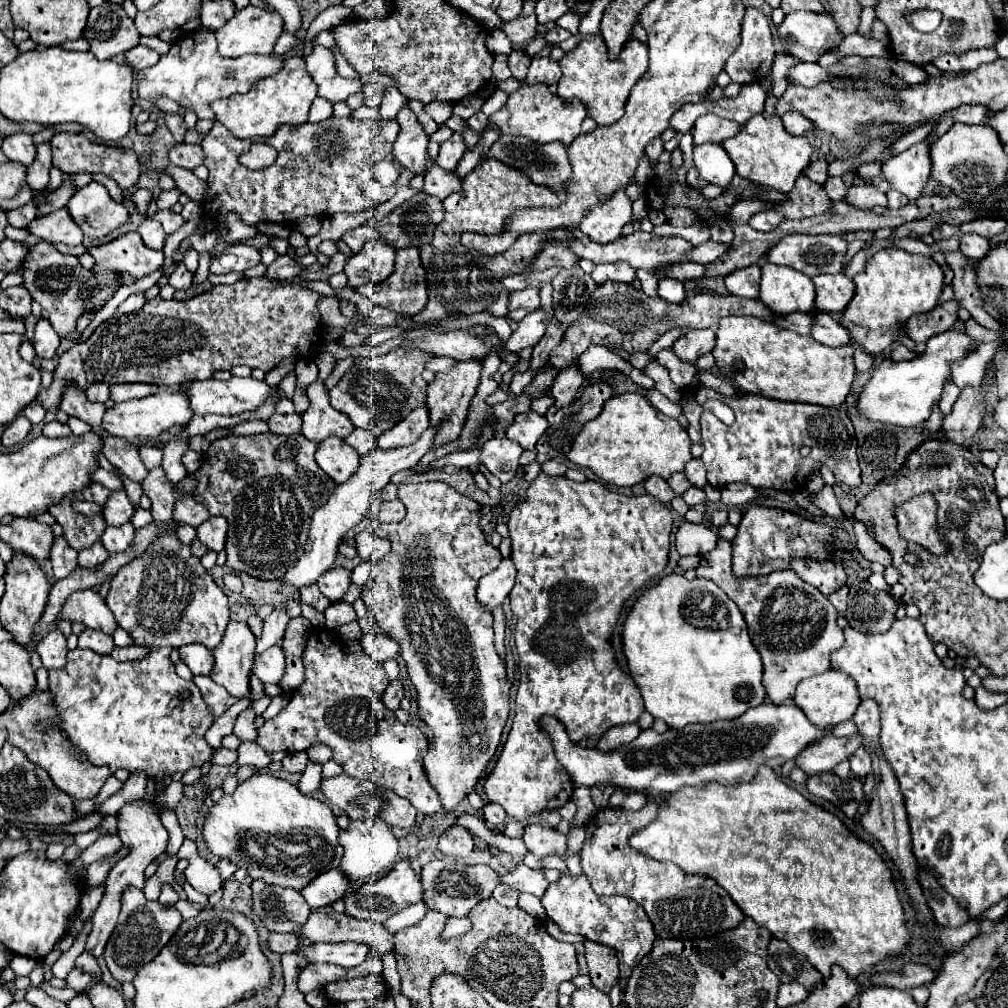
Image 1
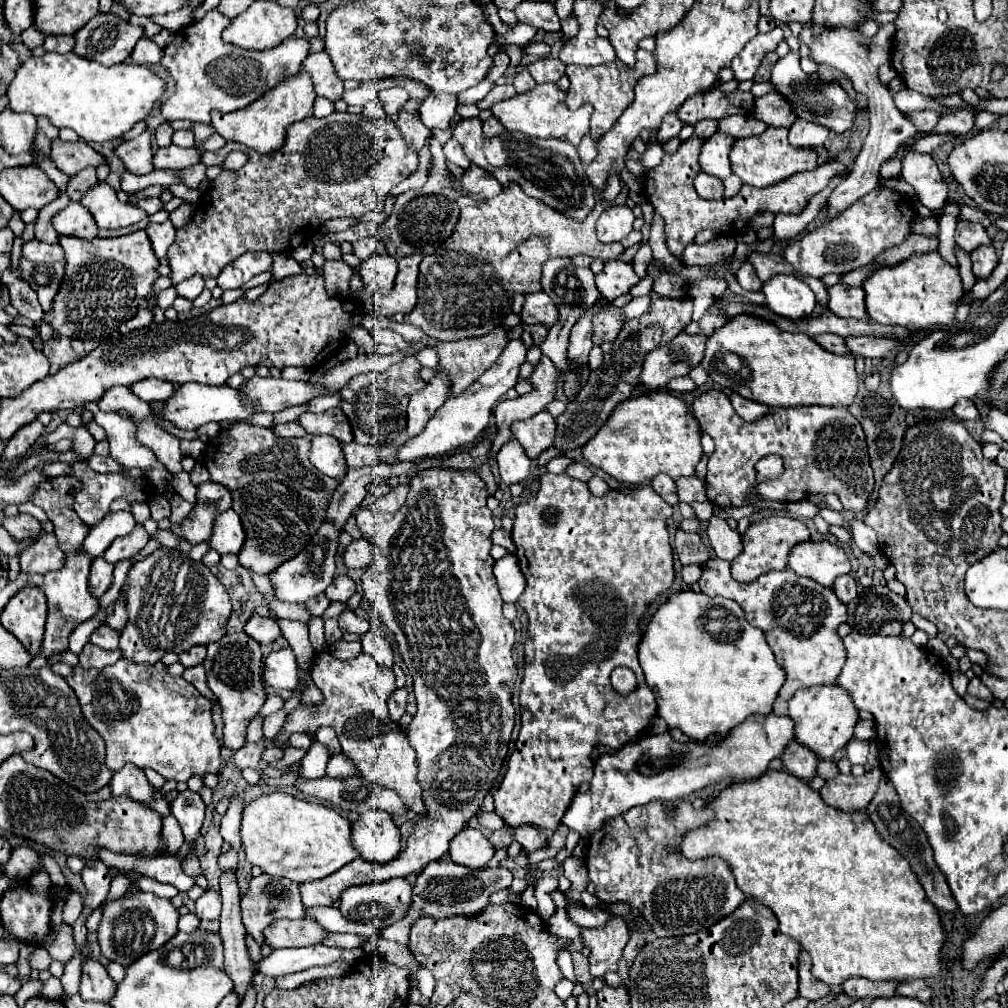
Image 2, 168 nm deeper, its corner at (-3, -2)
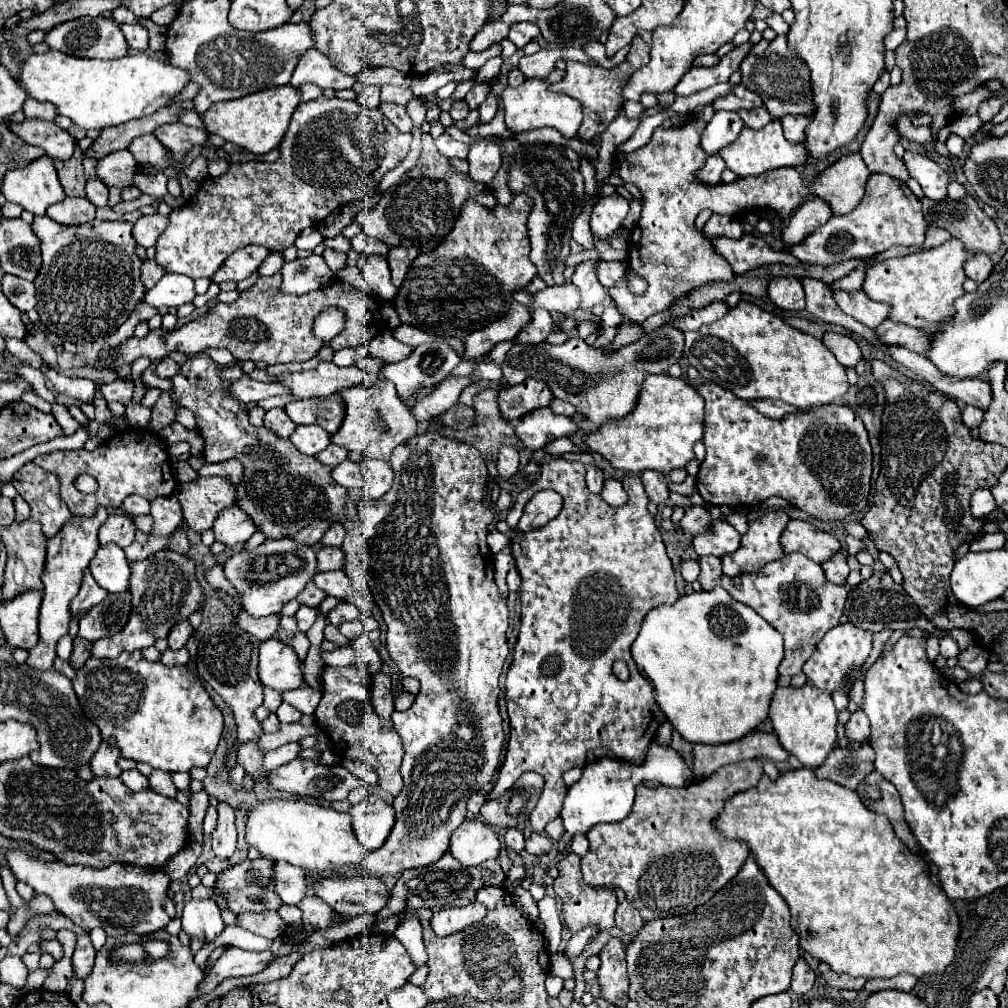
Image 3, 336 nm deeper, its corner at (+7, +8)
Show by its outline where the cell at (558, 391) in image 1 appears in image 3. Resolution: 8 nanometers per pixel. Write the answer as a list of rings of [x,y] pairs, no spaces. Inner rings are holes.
[[[594,260],[582,262],[576,266],[576,272],[572,276],[572,284],[580,290],[580,310],[592,310],[592,306],[596,304],[603,304],[604,308],[615,306],[606,288],[598,282],[594,266],[596,266]]]

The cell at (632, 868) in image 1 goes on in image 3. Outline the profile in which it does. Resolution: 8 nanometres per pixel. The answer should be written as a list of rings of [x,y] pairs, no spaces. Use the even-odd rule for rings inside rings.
[[[744,760],[716,770],[710,778],[694,782],[686,788],[648,788],[638,786],[636,794],[652,794],[652,800],[644,800],[636,796],[630,814],[612,824],[596,824],[596,828],[588,830],[590,848],[582,856],[580,868],[584,882],[588,886],[620,886],[630,904],[634,904],[644,920],[682,916],[696,910],[700,904],[708,902],[720,888],[724,888],[744,866],[748,858],[748,848],[738,840],[726,840],[714,826],[712,820],[722,810],[724,800],[740,790],[752,788],[762,776],[760,760]]]

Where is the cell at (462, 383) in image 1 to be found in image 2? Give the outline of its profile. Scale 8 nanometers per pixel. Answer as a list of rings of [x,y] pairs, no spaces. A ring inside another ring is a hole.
[[[498,326],[490,334],[478,336],[478,338],[464,338],[464,340],[456,340],[456,342],[436,342],[436,340],[426,338],[426,342],[436,344],[436,352],[440,356],[440,366],[452,378],[452,394],[462,394],[472,382],[478,380],[478,376],[482,376],[500,358],[506,344],[510,342],[508,334],[510,334],[510,328]]]

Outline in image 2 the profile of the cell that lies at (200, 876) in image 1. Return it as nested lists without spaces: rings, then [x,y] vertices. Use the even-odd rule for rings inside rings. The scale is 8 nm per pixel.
[[[206,890],[196,900],[196,916],[200,920],[218,920],[220,918],[220,908],[222,908],[222,898],[220,898],[218,892]]]

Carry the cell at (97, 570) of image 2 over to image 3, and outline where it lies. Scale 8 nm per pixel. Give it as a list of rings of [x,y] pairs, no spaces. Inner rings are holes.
[[[88,568],[84,570],[84,576],[82,576],[82,586],[80,586],[80,592],[78,592],[78,596],[72,600],[72,614],[74,616],[78,616],[78,618],[82,618],[92,606],[96,606],[96,604],[100,604],[104,598],[106,598],[106,590],[104,588],[100,588],[98,584],[96,584],[96,580],[94,580],[94,576],[88,572]]]

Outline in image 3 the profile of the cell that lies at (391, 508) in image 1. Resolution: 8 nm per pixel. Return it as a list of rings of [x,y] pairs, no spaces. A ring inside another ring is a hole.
[[[364,460],[362,470],[364,470],[364,478],[366,478],[366,494],[370,498],[384,496],[388,492],[388,488],[392,486],[392,478],[394,478],[390,464],[380,462],[380,460]]]

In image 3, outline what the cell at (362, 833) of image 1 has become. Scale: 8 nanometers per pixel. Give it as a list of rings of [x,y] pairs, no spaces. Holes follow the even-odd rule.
[[[370,792],[360,804],[352,805],[350,816],[352,828],[366,852],[378,850],[390,836],[396,822],[392,804],[388,804],[374,792]]]

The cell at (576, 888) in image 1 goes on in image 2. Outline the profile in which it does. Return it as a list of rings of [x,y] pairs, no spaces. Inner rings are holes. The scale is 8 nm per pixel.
[[[570,904],[566,908],[568,918],[574,920],[574,924],[584,926],[584,928],[598,928],[604,926],[614,914],[610,914],[608,910],[598,910],[598,908],[586,908],[582,904]]]

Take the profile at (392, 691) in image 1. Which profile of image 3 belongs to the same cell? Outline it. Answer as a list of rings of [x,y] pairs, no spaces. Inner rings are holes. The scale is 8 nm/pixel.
[[[378,672],[372,677],[371,687],[372,705],[376,708],[378,716],[390,718],[394,710],[394,692],[390,678],[384,672]]]

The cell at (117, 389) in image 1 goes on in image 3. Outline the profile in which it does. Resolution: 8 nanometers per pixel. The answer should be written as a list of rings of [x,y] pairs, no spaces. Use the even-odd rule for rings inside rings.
[[[166,358],[166,360],[162,360],[156,368],[154,368],[154,372],[156,372],[156,376],[160,376],[160,378],[172,378],[176,372],[180,370],[180,366],[172,360],[172,358]]]

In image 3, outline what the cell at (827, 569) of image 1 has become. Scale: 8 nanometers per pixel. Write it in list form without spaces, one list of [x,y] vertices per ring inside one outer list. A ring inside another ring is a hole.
[[[802,520],[788,522],[788,526],[782,532],[780,544],[786,554],[800,552],[818,564],[830,560],[842,548],[832,534],[822,532],[810,522],[802,522]]]

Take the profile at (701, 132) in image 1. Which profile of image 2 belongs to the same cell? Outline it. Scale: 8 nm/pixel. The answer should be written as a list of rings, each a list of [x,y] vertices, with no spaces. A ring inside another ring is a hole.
[[[734,116],[734,118],[722,118],[720,120],[720,128],[718,132],[724,132],[724,134],[730,134],[734,138],[748,138],[748,136],[760,136],[766,132],[766,124],[764,122],[758,122],[754,116]]]

